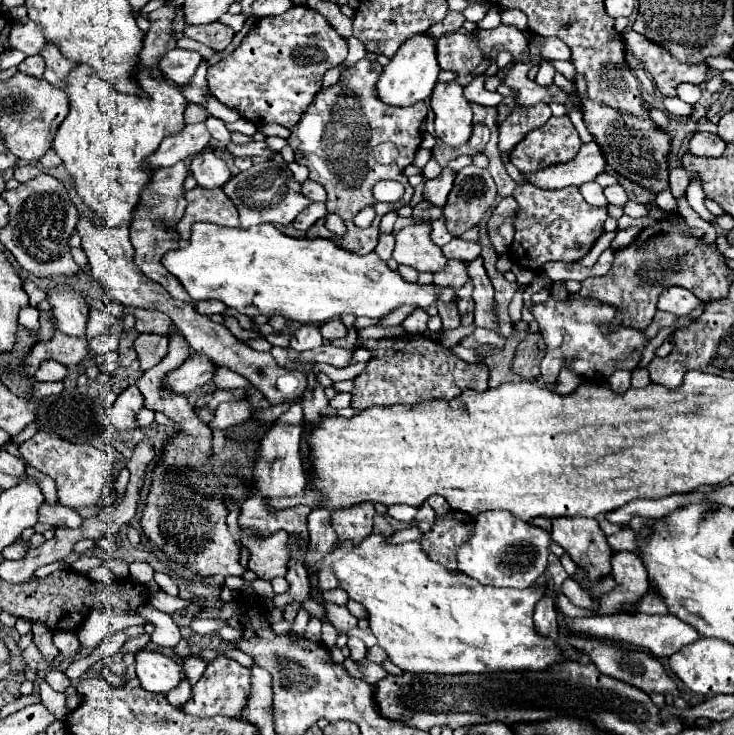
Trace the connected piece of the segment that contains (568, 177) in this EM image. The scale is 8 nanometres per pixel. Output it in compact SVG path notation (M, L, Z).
M590 141L580 147L576 161L572 159L568 163L560 163L538 171L536 175L524 177L528 179L528 183L544 189L562 189L568 185L582 185L586 181L594 181L604 171L604 153L600 153L600 145L596 145L596 141Z

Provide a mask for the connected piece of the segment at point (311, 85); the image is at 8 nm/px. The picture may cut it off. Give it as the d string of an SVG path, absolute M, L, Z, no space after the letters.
M296 5L284 15L260 17L254 29L244 35L238 49L234 49L230 55L226 55L222 61L208 69L208 89L220 103L228 105L230 109L236 109L244 119L254 125L278 123L282 127L292 129L300 121L300 115L306 111L306 107L312 103L312 97L322 89L324 73L344 61L346 55L346 39L330 27L326 17L306 5Z

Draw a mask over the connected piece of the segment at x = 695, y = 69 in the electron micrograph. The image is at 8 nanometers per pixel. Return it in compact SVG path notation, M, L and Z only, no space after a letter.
M626 31L622 33L622 43L626 49L632 51L636 59L644 65L644 71L656 81L658 89L666 97L676 95L676 85L678 83L702 83L706 81L708 67L706 65L684 65L676 61L666 49L660 45L648 41L644 35L636 31Z

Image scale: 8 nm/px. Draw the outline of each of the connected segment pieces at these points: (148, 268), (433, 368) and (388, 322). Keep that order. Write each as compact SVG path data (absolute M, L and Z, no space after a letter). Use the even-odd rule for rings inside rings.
M178 161L178 165L172 165L172 169L156 169L150 183L144 187L142 191L142 201L138 205L138 211L134 215L134 221L130 225L130 239L134 245L134 263L140 267L140 271L150 277L152 281L160 283L174 299L180 301L188 301L192 303L192 299L188 297L188 293L184 293L180 281L176 281L176 277L172 277L172 273L168 273L168 269L164 269L164 265L160 265L160 257L164 257L164 253L176 249L180 235L176 231L168 233L168 227L176 227L176 223L180 221L180 217L184 215L186 209L186 199L184 199L184 189L182 183L188 177L188 169L186 163Z
M406 335L398 339L370 339L364 347L372 351L368 367L354 379L352 407L364 411L372 405L418 405L420 401L450 401L464 389L488 389L490 369L484 363L464 363L450 349L424 335Z
M402 305L402 307L396 308L386 317L379 320L379 325L382 326L397 326L415 309L410 305Z

